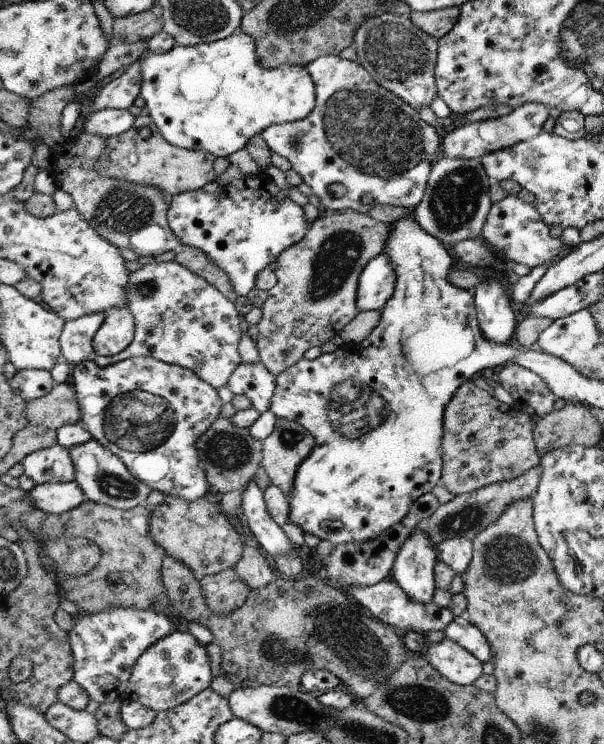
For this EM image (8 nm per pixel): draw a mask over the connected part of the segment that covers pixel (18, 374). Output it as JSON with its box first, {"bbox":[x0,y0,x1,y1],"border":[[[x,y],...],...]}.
{"bbox":[8,369,54,404],"border":[[[42,369],[16,370],[13,378],[8,380],[11,391],[20,397],[25,404],[43,397],[54,384],[49,371]]]}

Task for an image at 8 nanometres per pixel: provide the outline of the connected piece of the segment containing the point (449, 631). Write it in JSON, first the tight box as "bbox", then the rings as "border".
{"bbox":[443,615,493,662],"border":[[[464,615],[454,617],[443,632],[448,640],[458,643],[464,650],[467,650],[467,653],[473,654],[479,662],[491,661],[493,654],[487,640],[474,625],[465,620]]]}

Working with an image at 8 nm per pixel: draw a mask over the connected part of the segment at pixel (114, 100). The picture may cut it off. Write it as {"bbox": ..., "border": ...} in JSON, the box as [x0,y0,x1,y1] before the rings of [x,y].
{"bbox":[86,57,144,111],"border":[[[144,57],[125,67],[119,78],[104,84],[91,96],[86,109],[99,111],[102,109],[127,109],[139,95],[141,76],[138,62]]]}

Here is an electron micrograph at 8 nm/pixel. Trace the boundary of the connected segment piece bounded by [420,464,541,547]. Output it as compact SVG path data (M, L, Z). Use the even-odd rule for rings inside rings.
M538 464L518 478L485 487L473 488L469 493L455 495L446 504L441 504L434 514L431 514L420 524L421 530L433 547L446 539L456 537L464 537L471 541L477 535L477 532L494 522L512 501L531 497L539 483L540 475L541 470Z

